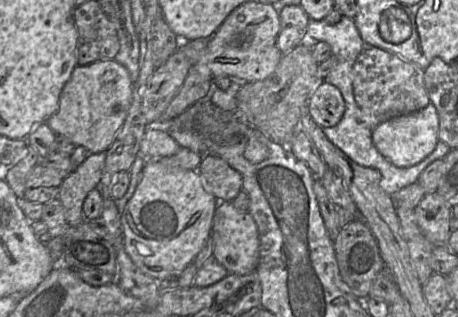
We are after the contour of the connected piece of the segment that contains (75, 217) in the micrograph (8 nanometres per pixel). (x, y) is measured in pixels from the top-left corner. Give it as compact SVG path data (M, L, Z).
M106 152L91 153L63 178L57 199L64 207L66 222L69 226L77 226L85 220L82 205L87 194L98 188L105 159Z

